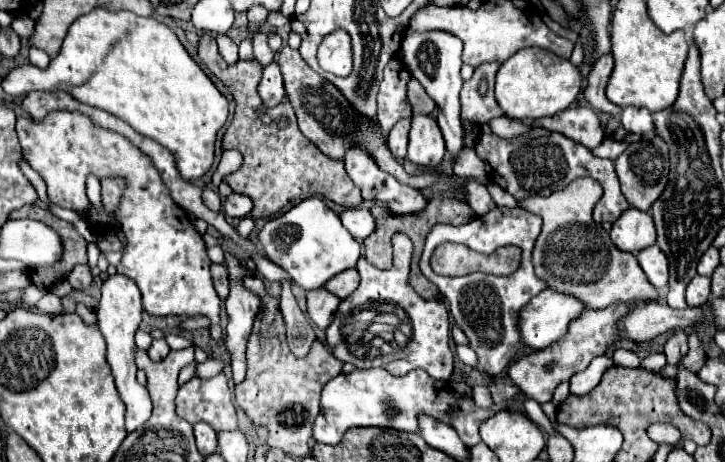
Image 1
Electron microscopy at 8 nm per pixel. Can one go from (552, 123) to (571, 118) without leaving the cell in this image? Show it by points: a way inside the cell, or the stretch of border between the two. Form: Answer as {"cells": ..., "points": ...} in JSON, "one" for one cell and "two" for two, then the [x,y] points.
{"cells":"one","points":[[565,120]]}

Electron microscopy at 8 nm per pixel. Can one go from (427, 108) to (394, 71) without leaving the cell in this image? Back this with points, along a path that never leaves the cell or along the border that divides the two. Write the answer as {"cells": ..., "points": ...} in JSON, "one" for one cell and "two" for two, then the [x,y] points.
{"cells":"two","points":[[412,77],[410,79],[410,82],[407,84],[407,98],[412,108],[412,115]]}

